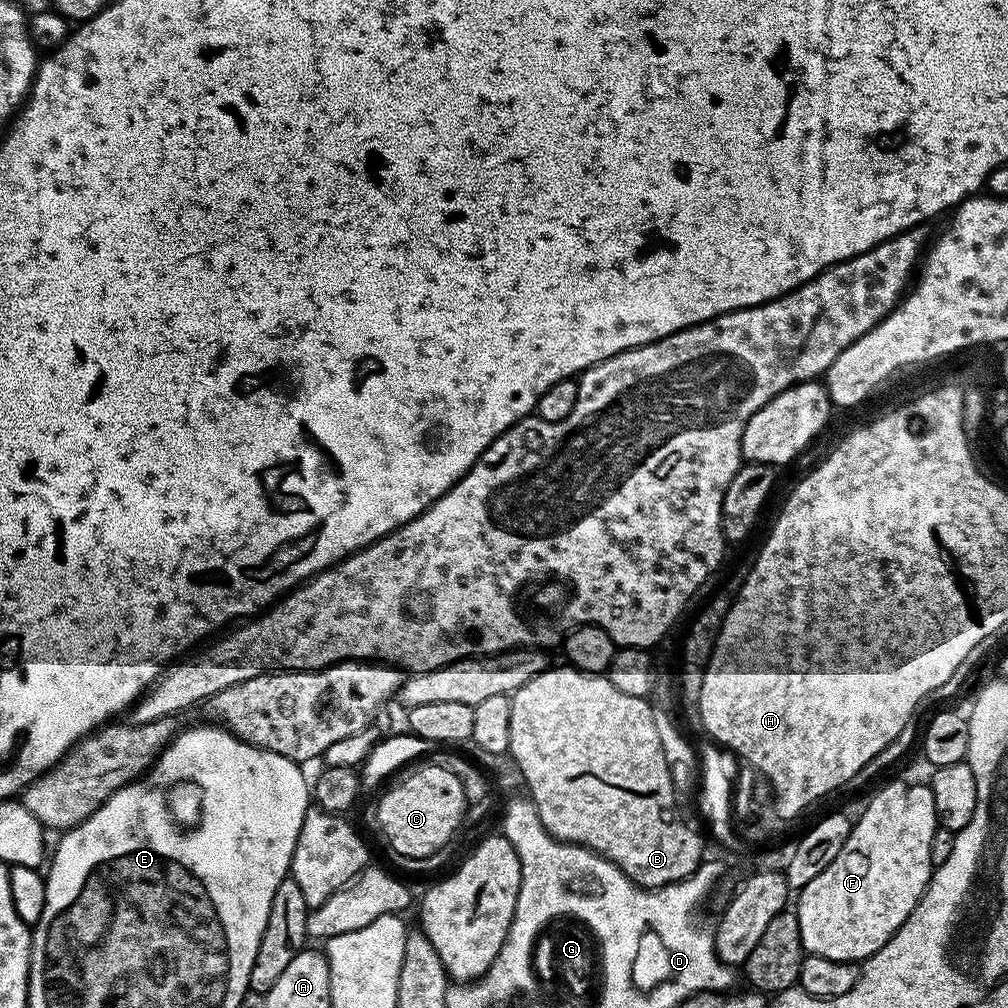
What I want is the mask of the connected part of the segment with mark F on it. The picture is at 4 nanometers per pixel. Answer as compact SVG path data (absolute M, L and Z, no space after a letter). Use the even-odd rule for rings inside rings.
M896 780L886 785L865 806L864 813L855 817L850 838L846 838L846 846L842 846L838 858L834 858L834 862L830 862L830 866L826 866L826 870L814 878L814 882L799 889L800 901L794 904L794 911L805 953L863 962L882 950L882 946L886 946L892 935L908 921L932 881L934 865L930 846L934 842L937 827L934 794L927 783L907 784L904 780Z

